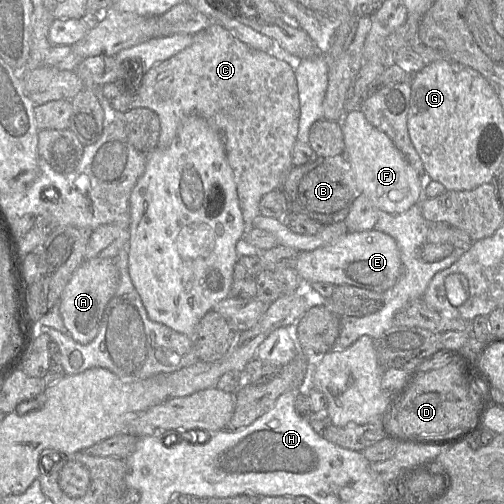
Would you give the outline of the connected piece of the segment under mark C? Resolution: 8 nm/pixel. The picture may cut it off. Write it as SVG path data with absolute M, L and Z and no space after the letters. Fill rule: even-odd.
M212 24L205 30L194 35L193 42L189 47L185 48L175 56L154 65L147 72L145 72L137 88L131 90L131 85L124 85L125 84L120 82L109 83L103 85L100 91L102 95L108 100L111 107L117 111L126 112L135 108L148 108L154 111L160 120L160 134L156 145L157 148L167 148L176 137L183 120L192 114L204 118L208 124L221 135L225 147L227 161L233 171L243 220L247 228L251 228L254 219L260 215L259 204L262 197L273 190L281 189L290 170L293 167L292 150L295 142L297 141L300 118L300 101L293 67L287 61L277 59L267 52L256 50L250 47L249 45L239 40L237 37L233 36L226 28L222 27L221 25Z

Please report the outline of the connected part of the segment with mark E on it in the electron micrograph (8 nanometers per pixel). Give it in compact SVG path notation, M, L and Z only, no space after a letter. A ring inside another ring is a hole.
M377 229L348 232L334 243L300 252L293 267L305 284L313 282L351 285L384 293L395 285L402 271L398 245L393 237Z

